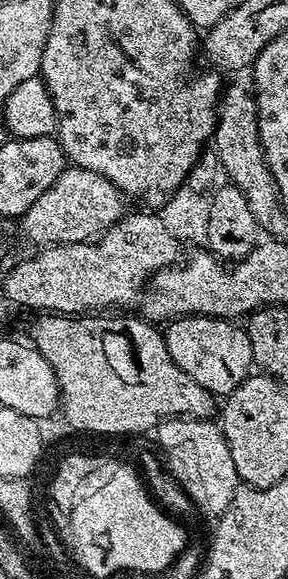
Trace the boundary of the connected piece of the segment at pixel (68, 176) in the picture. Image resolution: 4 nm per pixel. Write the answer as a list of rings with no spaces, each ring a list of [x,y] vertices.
[[[68,165],[58,177],[58,181],[54,181],[54,185],[50,185],[50,189],[46,189],[46,193],[42,193],[42,197],[38,197],[38,201],[34,201],[34,205],[30,205],[30,209],[26,209],[26,213],[19,216],[18,223],[21,233],[30,242],[36,243],[35,245],[87,243],[109,231],[119,219],[124,218],[124,203],[126,204],[125,196],[120,194],[120,190],[113,183],[106,181],[98,173],[90,173],[90,169]]]

